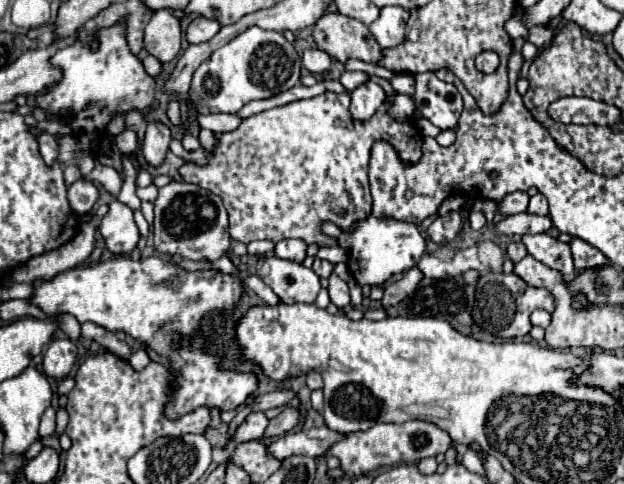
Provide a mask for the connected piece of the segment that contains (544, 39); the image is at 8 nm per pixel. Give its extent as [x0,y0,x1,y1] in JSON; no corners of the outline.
[527,24,553,50]

